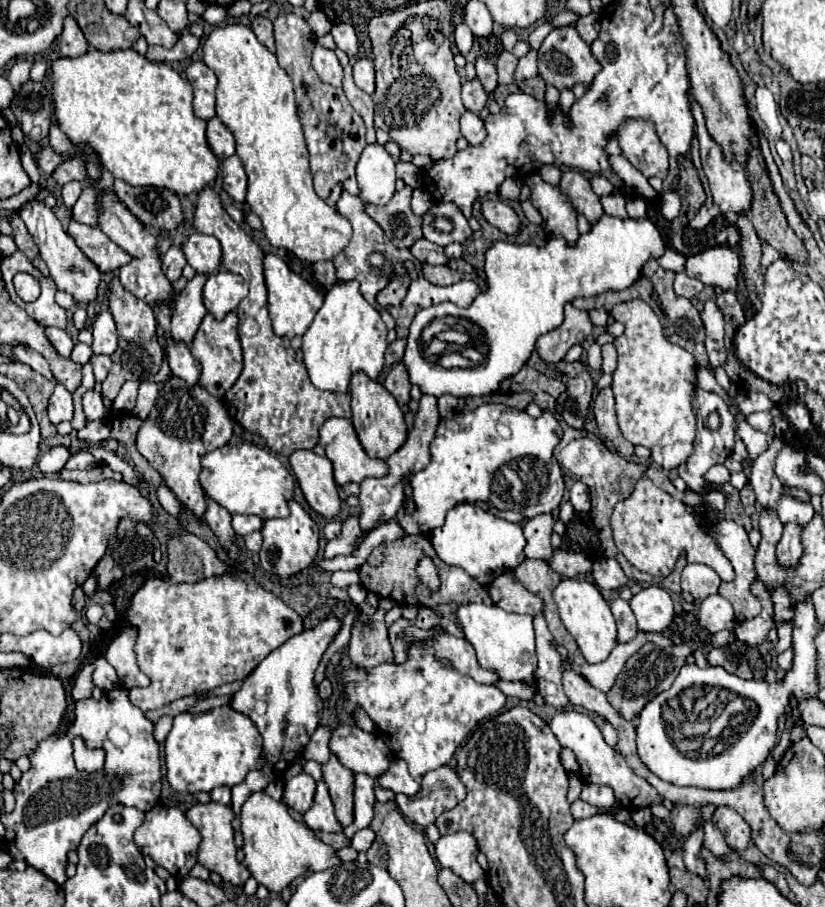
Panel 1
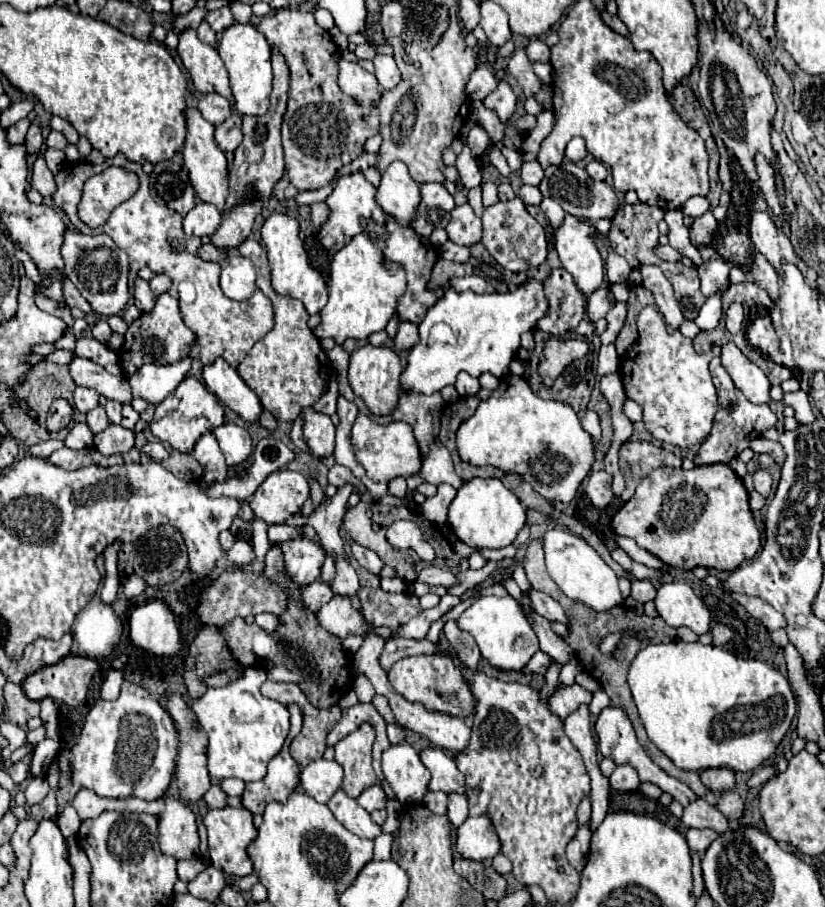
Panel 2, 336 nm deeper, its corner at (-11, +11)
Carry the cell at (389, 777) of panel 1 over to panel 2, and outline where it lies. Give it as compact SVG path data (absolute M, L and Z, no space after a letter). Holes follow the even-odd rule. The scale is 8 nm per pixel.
M425 748L421 752L421 762L433 776L429 782L429 790L441 790L445 794L465 792L465 776L455 766L455 760L441 748Z

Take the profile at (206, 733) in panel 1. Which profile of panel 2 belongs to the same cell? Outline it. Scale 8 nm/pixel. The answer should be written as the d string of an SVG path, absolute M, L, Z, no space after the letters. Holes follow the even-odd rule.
M249 666L241 678L221 688L209 688L203 698L193 702L193 712L209 734L207 766L217 780L241 778L245 782L261 780L267 774L267 762L279 754L289 734L289 710L285 704L261 696L259 688L265 682L265 670Z

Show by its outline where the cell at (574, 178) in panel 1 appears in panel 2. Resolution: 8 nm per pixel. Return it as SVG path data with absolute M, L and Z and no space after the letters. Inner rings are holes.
M563 160L559 166L549 166L545 170L545 178L541 180L539 190L545 198L555 200L567 214L587 218L591 222L597 222L599 218L613 218L617 208L619 208L615 190L611 186L607 186L605 182L593 182L587 176L587 170L579 168L571 160Z

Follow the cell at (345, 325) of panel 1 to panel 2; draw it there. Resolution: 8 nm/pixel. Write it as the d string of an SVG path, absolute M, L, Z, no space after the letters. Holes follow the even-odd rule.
M357 234L341 250L335 252L329 268L329 302L321 310L321 324L315 328L317 338L333 338L343 344L347 338L365 340L373 332L385 330L393 318L397 300L405 292L405 274L401 266L387 268L383 250L365 234Z

